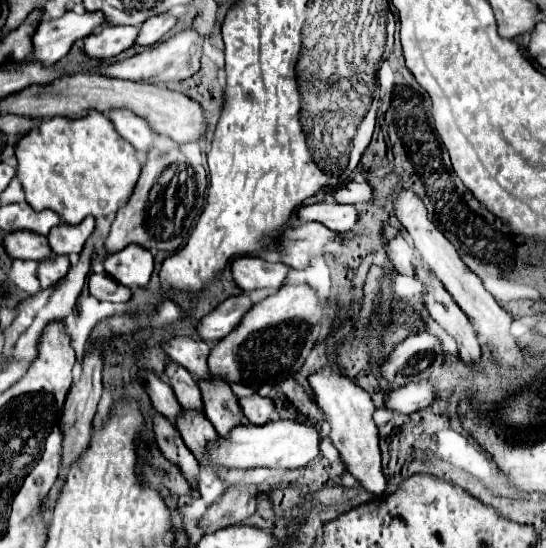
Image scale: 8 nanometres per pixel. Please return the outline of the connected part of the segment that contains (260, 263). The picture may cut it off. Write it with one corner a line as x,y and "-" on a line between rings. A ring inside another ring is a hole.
258,256
236,258
232,262
234,280
246,294
252,294
254,290
266,290
268,294
278,292
278,288
286,280
288,270
290,266
286,264
280,264
280,262
272,264

